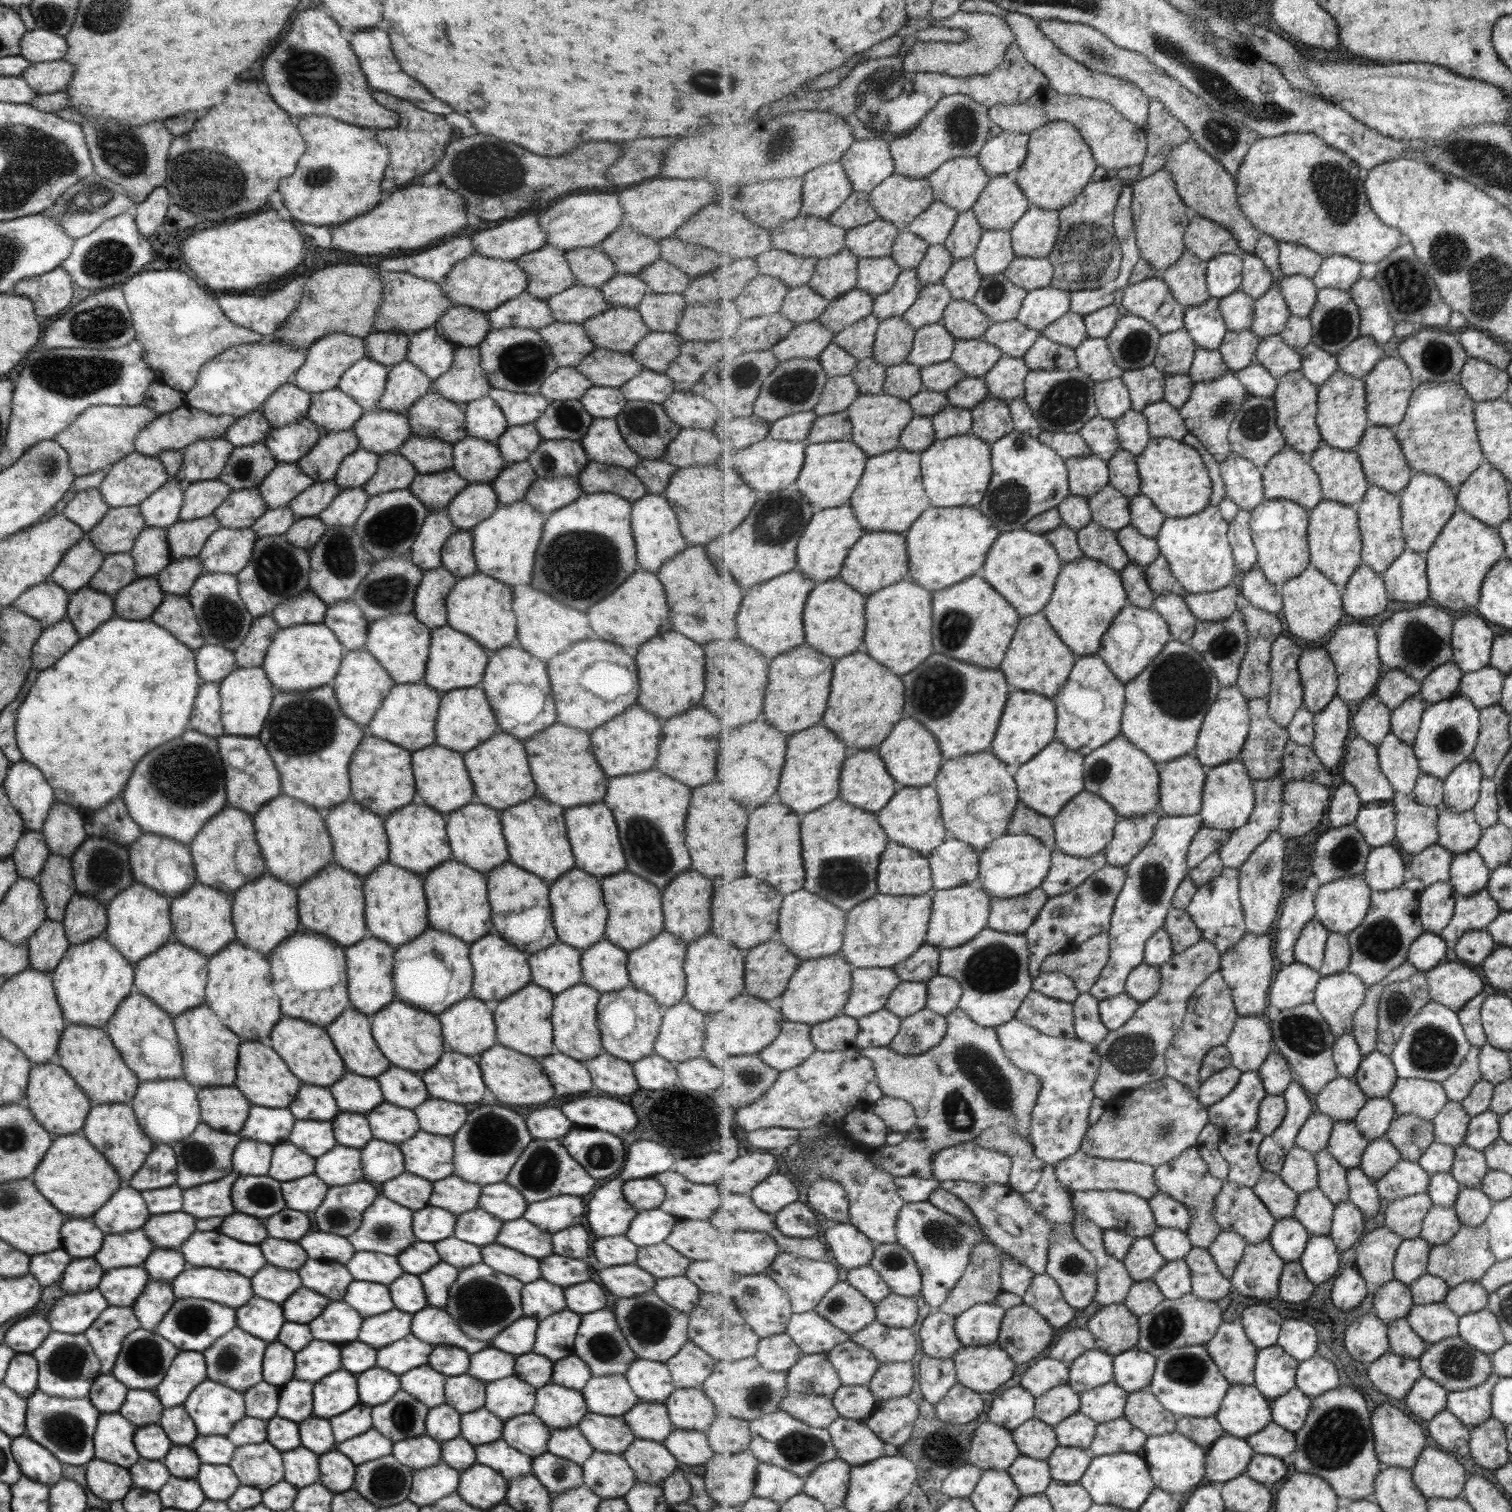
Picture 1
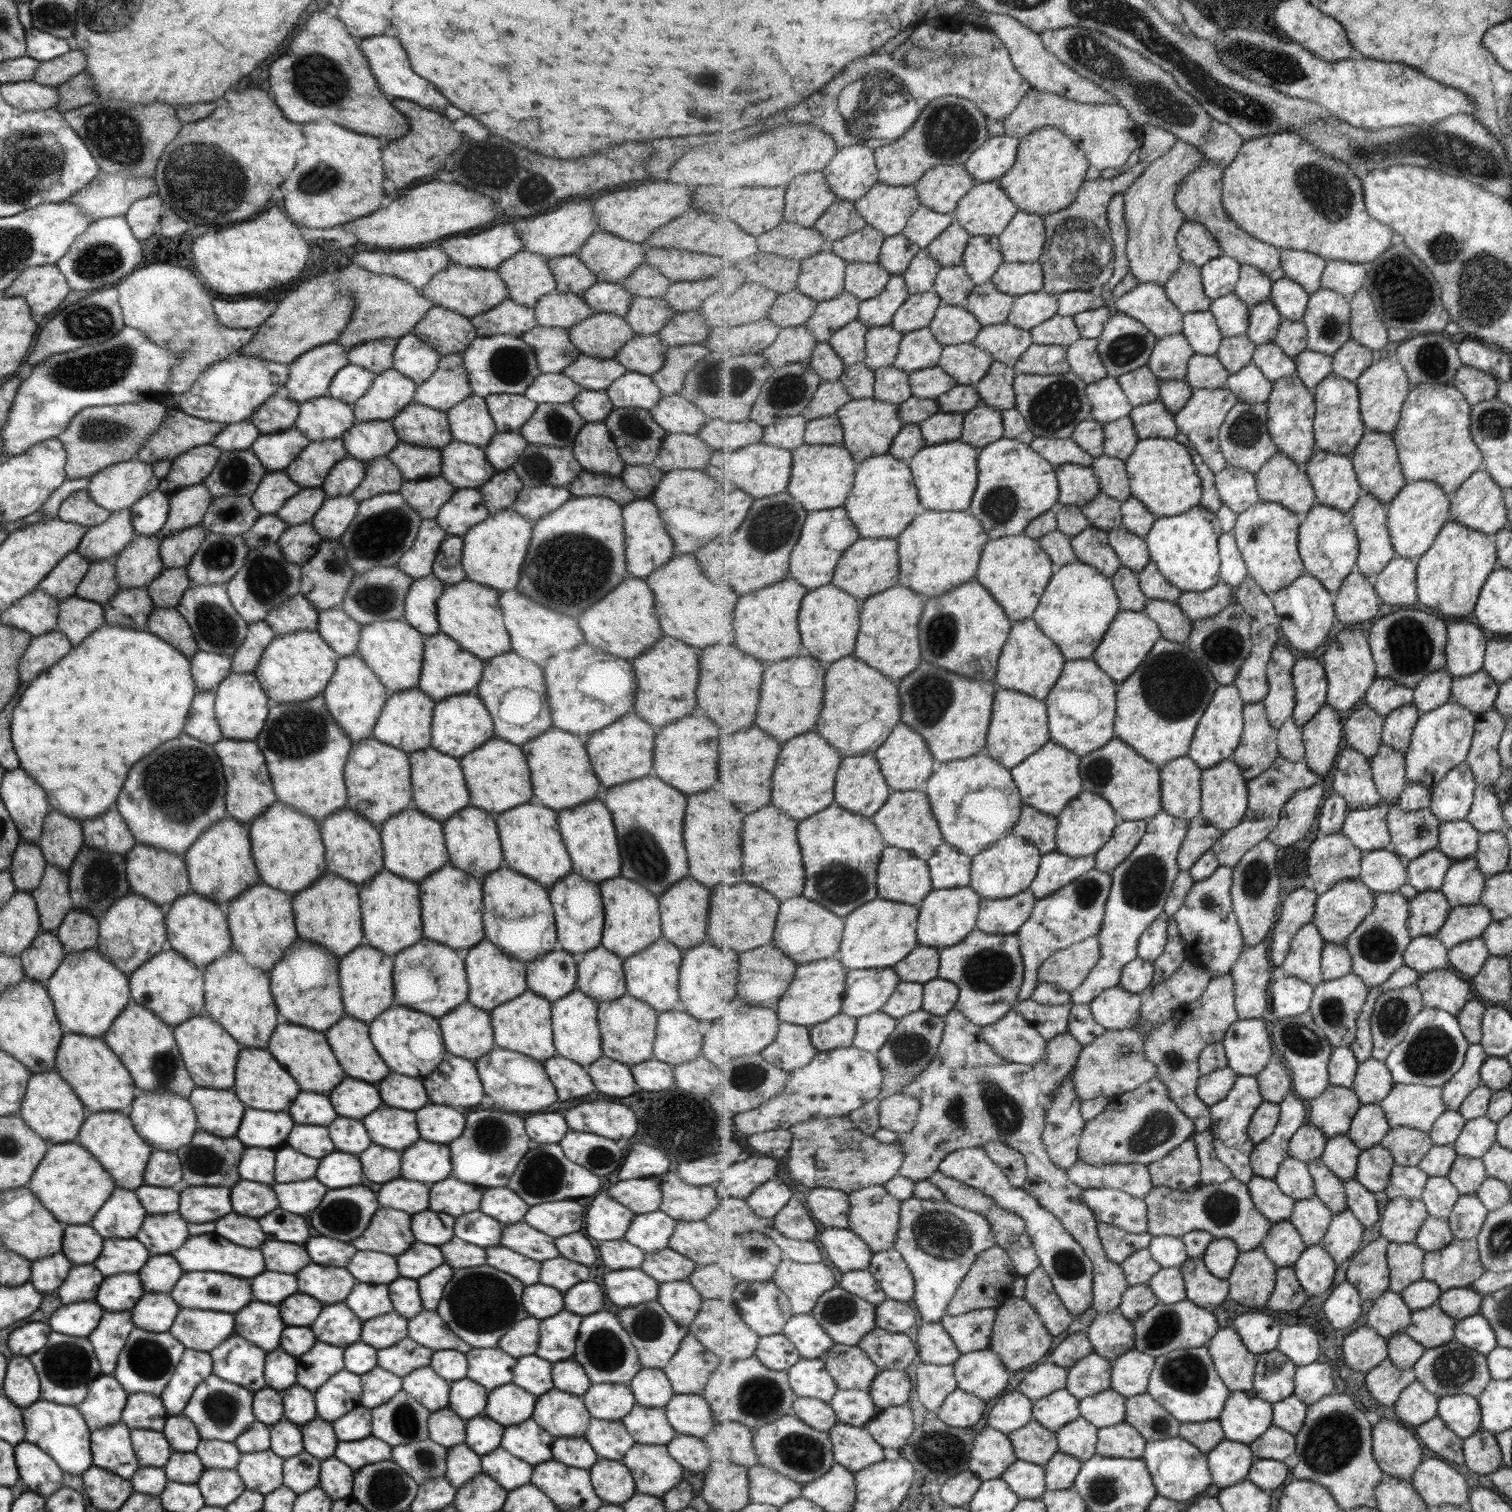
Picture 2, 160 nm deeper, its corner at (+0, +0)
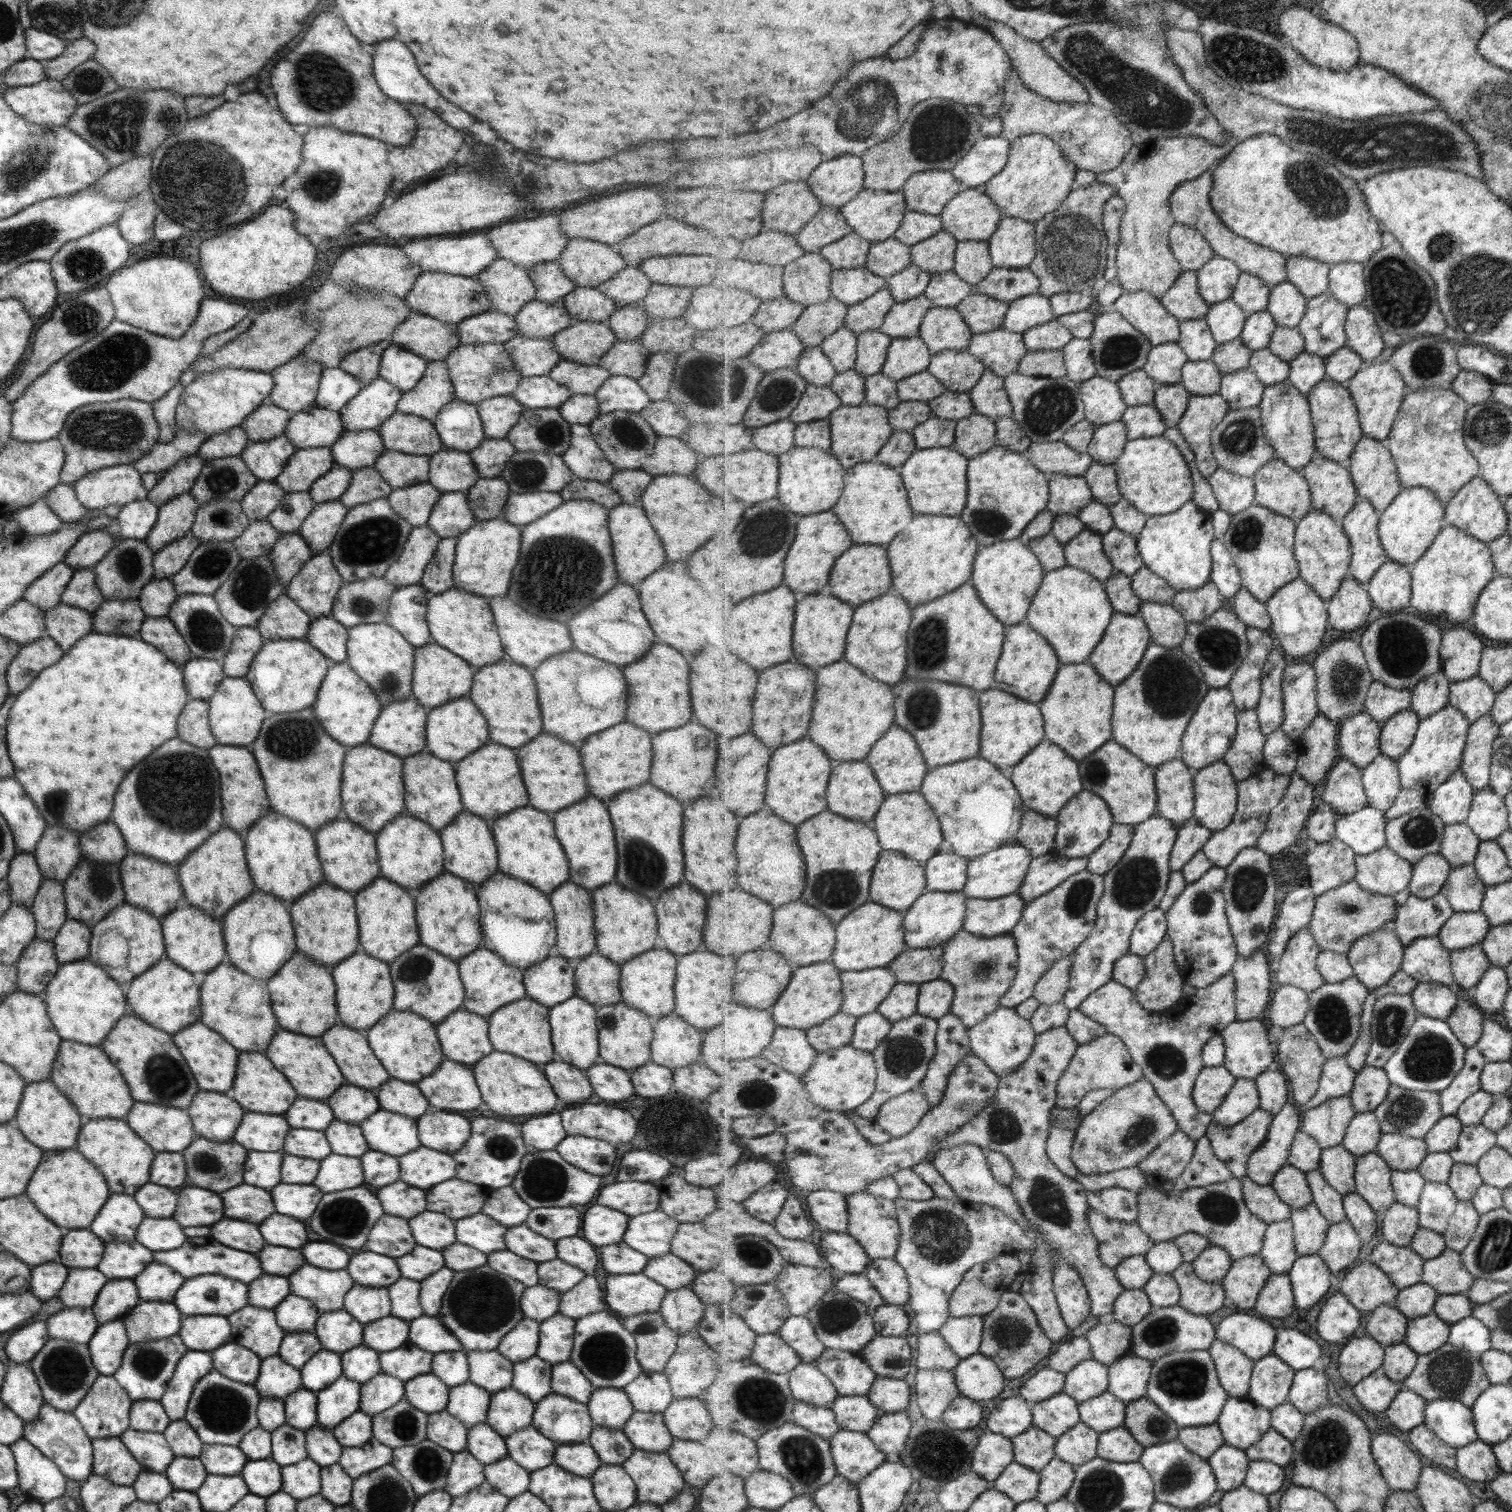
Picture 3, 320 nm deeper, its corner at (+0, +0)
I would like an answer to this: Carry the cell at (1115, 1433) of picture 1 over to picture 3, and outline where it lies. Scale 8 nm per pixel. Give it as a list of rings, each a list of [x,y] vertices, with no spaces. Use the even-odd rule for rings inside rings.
[[[1123,1426],[1100,1433],[1098,1456],[1113,1462],[1137,1462],[1144,1453],[1144,1446]]]

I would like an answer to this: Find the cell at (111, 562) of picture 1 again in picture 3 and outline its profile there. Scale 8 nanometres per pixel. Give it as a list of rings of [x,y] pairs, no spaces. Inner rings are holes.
[[[92,568],[73,571],[70,582],[59,598],[59,603],[93,614],[105,601],[95,587],[95,575]]]

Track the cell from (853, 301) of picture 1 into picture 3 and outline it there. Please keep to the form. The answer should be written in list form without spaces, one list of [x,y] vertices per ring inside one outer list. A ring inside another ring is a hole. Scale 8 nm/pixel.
[[[831,297],[822,303],[805,307],[799,320],[788,329],[795,331],[808,347],[817,347],[846,324],[849,312],[847,303]]]

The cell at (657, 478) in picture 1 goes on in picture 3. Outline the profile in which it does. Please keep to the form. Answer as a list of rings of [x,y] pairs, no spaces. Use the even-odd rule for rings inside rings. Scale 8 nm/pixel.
[[[641,468],[632,471],[619,470],[611,475],[607,485],[619,495],[623,504],[636,506],[639,505],[640,494],[652,478],[653,476],[643,472]]]

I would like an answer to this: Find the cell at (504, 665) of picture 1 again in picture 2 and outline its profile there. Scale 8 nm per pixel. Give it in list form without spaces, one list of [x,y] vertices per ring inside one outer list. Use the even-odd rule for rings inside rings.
[[[513,652],[487,659],[482,665],[482,675],[475,686],[474,693],[481,699],[492,718],[493,732],[497,738],[519,746],[551,726],[541,668],[537,668],[534,662],[527,662],[515,656]],[[515,690],[519,692],[523,690],[523,694],[517,696]]]

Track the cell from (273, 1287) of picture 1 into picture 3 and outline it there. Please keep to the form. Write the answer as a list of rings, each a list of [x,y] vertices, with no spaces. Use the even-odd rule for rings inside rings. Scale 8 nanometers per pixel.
[[[261,1276],[247,1286],[247,1305],[271,1310],[289,1293],[285,1278],[281,1278],[281,1276]]]

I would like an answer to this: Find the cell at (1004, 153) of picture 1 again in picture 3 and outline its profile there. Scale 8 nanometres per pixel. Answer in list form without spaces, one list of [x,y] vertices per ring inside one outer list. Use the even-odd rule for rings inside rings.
[[[1000,136],[985,138],[977,142],[950,172],[969,188],[982,188],[1007,166],[1011,144],[1009,139]]]

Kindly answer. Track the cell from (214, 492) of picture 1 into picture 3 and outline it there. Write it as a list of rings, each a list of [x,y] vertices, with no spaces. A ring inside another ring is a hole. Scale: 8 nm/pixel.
[[[185,492],[158,507],[155,524],[148,530],[144,543],[151,552],[161,550],[165,545],[181,538],[194,521],[199,508],[193,497]]]

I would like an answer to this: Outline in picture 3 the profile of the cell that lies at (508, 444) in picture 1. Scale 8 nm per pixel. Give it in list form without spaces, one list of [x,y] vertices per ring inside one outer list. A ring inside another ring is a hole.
[[[484,438],[467,456],[480,478],[497,478],[514,452],[511,443],[504,438]]]

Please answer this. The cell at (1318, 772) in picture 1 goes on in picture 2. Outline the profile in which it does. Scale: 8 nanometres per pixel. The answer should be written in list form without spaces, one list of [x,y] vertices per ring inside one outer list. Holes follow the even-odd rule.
[[[1282,756],[1275,759],[1263,774],[1248,781],[1249,808],[1241,824],[1231,828],[1219,839],[1213,846],[1213,851],[1221,865],[1235,868],[1239,862],[1245,858],[1254,846],[1263,842],[1275,830],[1279,824],[1281,808],[1290,801],[1297,792],[1307,790],[1315,784],[1322,782],[1322,775],[1311,772],[1306,759],[1297,762],[1291,762]]]

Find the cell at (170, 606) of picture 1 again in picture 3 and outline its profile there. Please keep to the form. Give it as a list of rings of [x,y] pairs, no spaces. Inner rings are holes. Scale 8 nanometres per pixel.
[[[166,616],[146,618],[140,624],[140,640],[155,647],[175,666],[182,666],[191,658],[189,649],[185,647],[181,635],[175,630]]]

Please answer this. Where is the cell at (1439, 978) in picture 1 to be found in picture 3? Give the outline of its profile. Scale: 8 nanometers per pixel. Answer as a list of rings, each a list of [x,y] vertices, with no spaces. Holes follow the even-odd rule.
[[[1421,982],[1412,992],[1418,1014],[1439,1018],[1444,1021],[1457,1006],[1456,985],[1445,986],[1438,982]]]

